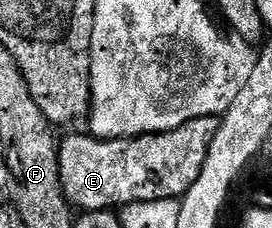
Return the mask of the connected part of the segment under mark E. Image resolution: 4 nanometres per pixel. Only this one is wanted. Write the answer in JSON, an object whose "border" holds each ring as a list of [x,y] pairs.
{"border":[[[215,115],[210,117],[198,117],[194,121],[186,121],[186,125],[182,125],[178,129],[170,129],[163,131],[157,135],[136,135],[132,139],[98,139],[91,133],[85,135],[72,135],[68,140],[59,144],[60,152],[60,180],[62,181],[62,189],[64,196],[68,202],[72,204],[77,212],[86,211],[111,211],[113,209],[121,209],[120,207],[128,207],[124,209],[132,209],[135,203],[164,203],[167,199],[183,200],[184,194],[191,189],[194,181],[198,181],[198,175],[202,173],[202,167],[206,165],[206,157],[210,153],[210,145],[214,141],[214,137],[220,128],[220,119]]]}

